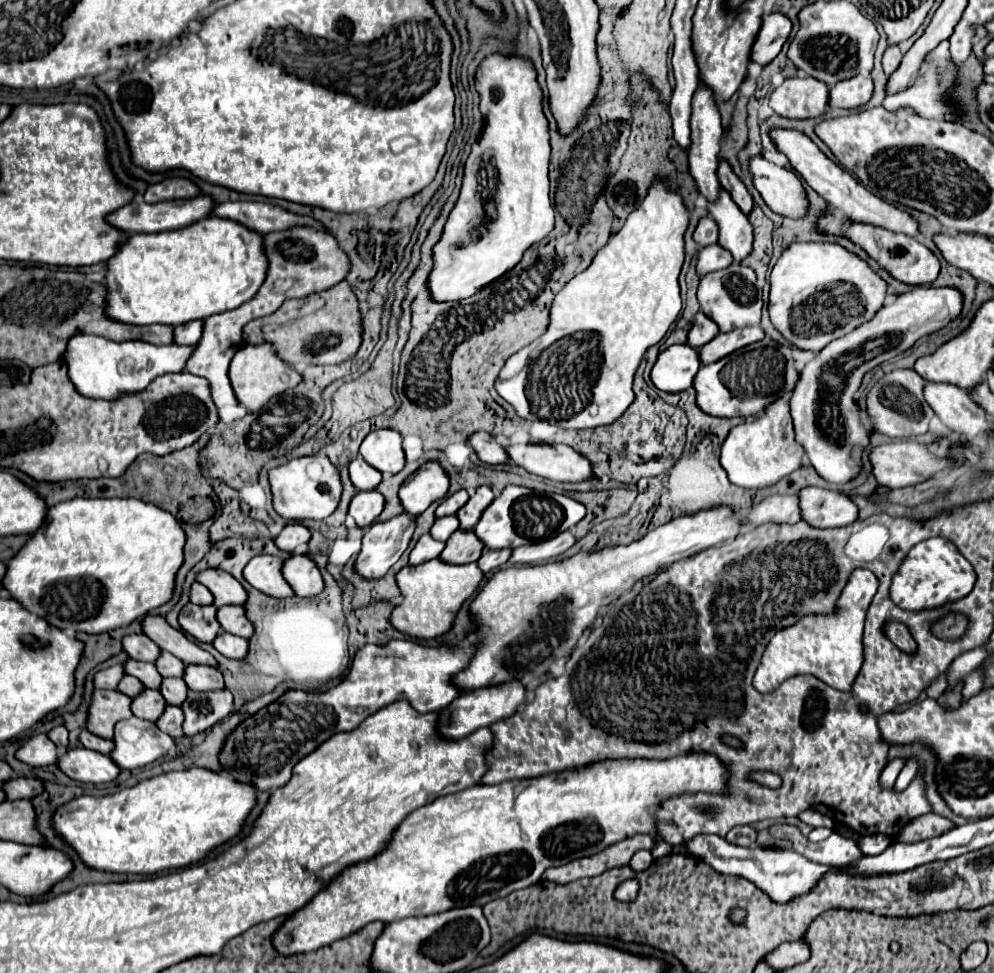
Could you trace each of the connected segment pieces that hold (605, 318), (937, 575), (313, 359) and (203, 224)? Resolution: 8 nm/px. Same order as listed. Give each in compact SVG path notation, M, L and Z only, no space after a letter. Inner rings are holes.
M653 179L647 197L627 217L625 225L599 249L593 263L575 275L555 297L551 307L551 323L545 335L507 359L495 383L497 393L515 407L523 419L549 419L565 429L589 429L609 425L621 417L633 403L633 375L643 353L661 341L669 325L681 311L679 273L685 261L683 235L689 227L691 211L677 189L665 179Z
M931 537L917 543L907 553L905 561L901 563L899 571L893 577L891 599L903 609L919 611L965 597L973 589L973 583L975 583L975 571L971 563L959 555L957 547L953 547L953 543L945 537Z
M347 281L339 283L331 291L321 291L305 299L291 299L279 307L273 315L253 319L245 325L245 341L255 343L273 343L277 355L287 363L309 363L309 365L337 365L351 359L363 339L363 321L357 297Z
M211 217L197 221L177 231L161 233L133 233L121 251L107 261L107 287L109 287L109 315L133 325L181 325L193 319L207 319L209 315L237 309L251 301L269 271L269 259L265 255L263 235L233 221Z

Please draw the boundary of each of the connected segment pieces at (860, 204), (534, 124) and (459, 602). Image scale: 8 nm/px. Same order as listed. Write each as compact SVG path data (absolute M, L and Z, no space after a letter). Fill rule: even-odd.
M777 129L777 131L771 131L771 139L787 155L793 169L807 181L807 185L813 187L831 207L835 207L837 213L845 215L849 221L877 225L877 227L883 227L883 229L889 229L889 231L895 231L895 233L905 233L905 235L911 235L911 237L919 235L919 221L917 219L913 219L901 207L897 207L897 205L893 205L885 199L879 199L875 193L865 189L843 167L839 167L825 153L821 153L819 147L805 133L789 131L789 129Z
M489 55L479 65L479 69L477 69L477 77L475 77L477 83L475 83L475 87L481 93L481 113L485 115L485 129L483 129L483 135L481 135L479 143L475 143L471 147L471 155L469 155L469 159L465 163L465 177L463 177L463 187L461 187L459 201L453 207L453 211L449 215L449 221L445 223L441 241L433 249L433 271L429 275L429 291L431 291L433 299L437 299L437 301L461 301L461 299L467 299L467 297L475 295L481 287L489 285L491 281L499 279L503 273L511 271L521 261L521 257L527 251L527 247L531 247L533 243L545 239L553 231L555 211L553 211L553 205L551 205L551 199L549 199L549 177L547 177L547 165L549 165L549 133L547 133L547 119L543 115L543 109L541 109L543 93L541 93L535 77L537 77L535 67L527 59L505 59L505 57L499 57L499 55Z
M437 557L417 567L407 565L397 573L397 585L401 587L405 601L399 607L395 607L393 625L399 631L409 633L413 637L431 639L443 635L453 627L459 609L477 591L481 581L483 581L483 571L479 569L477 563L451 565Z

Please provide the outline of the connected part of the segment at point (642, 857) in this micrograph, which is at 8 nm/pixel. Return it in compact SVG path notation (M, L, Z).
M647 849L637 851L637 853L633 855L633 859L629 861L629 865L631 865L635 871L645 871L651 863L653 863L653 855L651 855L651 851L647 851Z

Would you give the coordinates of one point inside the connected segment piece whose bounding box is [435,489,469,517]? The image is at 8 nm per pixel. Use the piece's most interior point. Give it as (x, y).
(450, 506)

